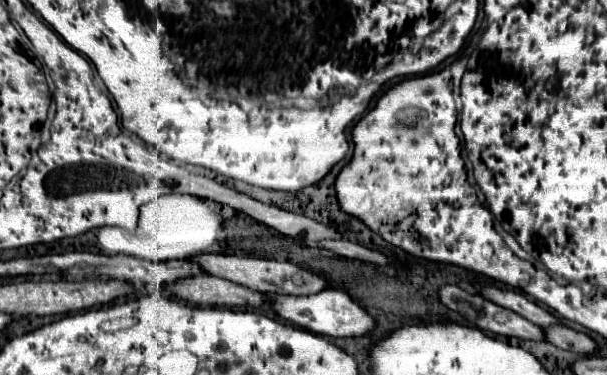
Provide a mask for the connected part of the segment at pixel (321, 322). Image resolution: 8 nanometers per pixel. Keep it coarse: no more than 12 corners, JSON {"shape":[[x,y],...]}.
{"shape":[[347,293],[271,295],[289,323],[327,337],[363,337],[375,319]]}

